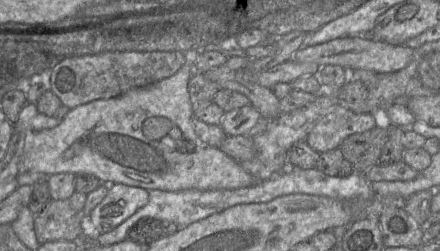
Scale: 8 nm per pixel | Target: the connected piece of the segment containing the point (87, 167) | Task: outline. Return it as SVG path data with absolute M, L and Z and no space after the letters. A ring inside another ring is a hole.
M187 55L187 62L171 77L129 90L114 98L94 100L70 109L56 127L36 131L27 137L22 156L22 171L38 172L47 176L60 172L90 174L102 183L121 183L148 191L232 190L255 184L256 179L238 161L219 147L209 146L196 134L195 115L188 92L188 84L193 74L191 55ZM175 129L180 129L184 139L195 145L193 151L180 152L175 149L180 141L169 136L169 132Z

